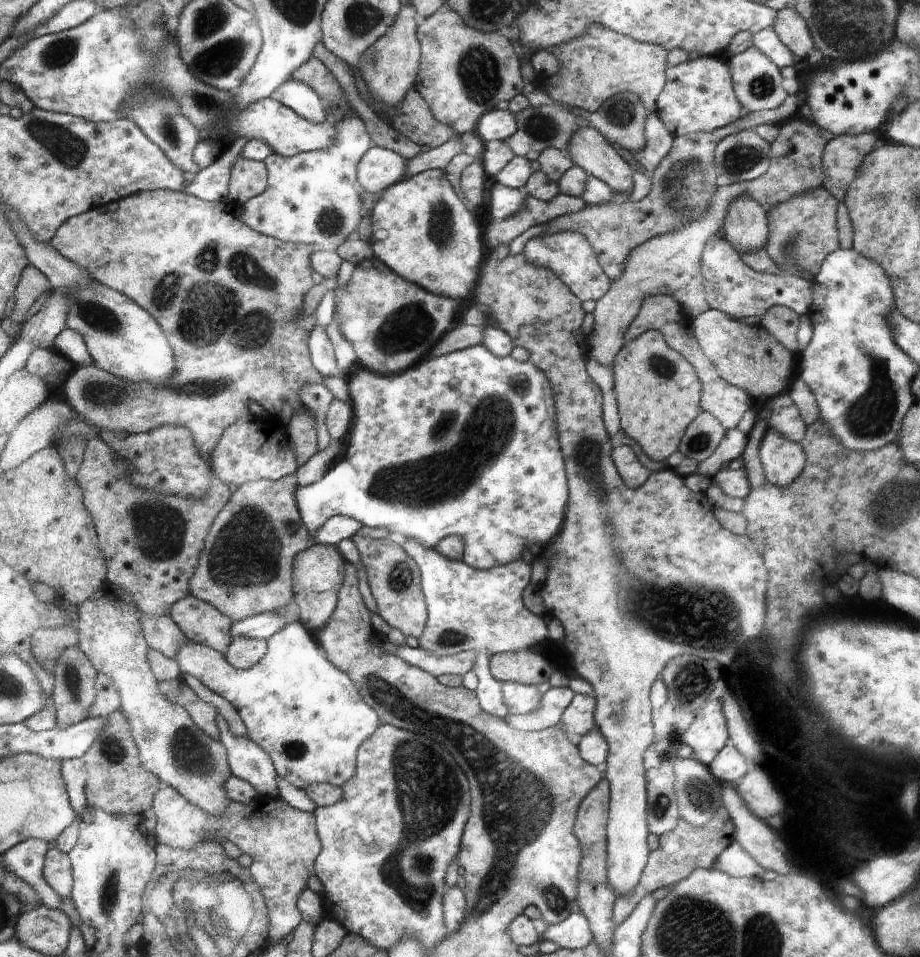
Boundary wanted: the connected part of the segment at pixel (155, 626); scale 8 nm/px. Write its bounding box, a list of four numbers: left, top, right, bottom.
[140,613,186,660]

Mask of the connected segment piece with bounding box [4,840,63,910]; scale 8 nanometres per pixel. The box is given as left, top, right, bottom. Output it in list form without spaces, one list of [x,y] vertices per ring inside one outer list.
[[[24,840],[22,844],[18,844],[18,848],[10,848],[10,852],[6,852],[5,867],[22,876],[22,879],[35,888],[42,905],[61,910],[63,899],[48,886],[43,877],[47,850],[44,840]]]

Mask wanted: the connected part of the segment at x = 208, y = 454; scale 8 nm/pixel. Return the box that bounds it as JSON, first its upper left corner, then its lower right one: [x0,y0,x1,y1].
[49,190,325,466]

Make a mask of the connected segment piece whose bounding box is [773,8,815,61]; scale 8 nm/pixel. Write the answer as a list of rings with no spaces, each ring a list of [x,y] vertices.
[[[780,9],[773,28],[792,54],[806,61],[815,44],[808,27],[804,24],[804,19],[794,9]]]

